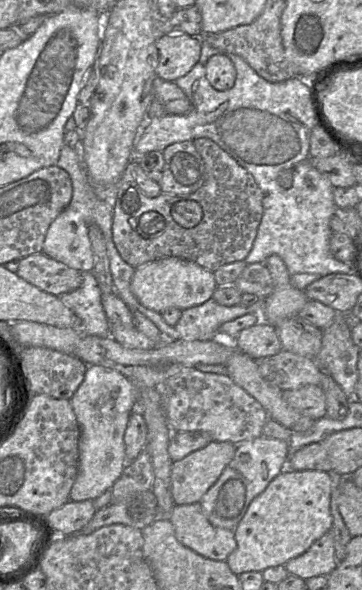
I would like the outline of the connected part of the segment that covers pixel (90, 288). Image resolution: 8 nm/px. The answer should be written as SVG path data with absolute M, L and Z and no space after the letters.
M81 272L82 283L74 291L59 297L80 320L81 332L98 337L109 337L111 324L101 302L101 291L92 272Z

